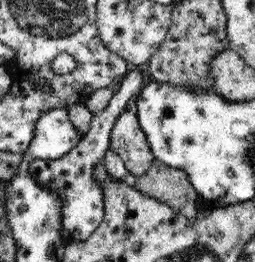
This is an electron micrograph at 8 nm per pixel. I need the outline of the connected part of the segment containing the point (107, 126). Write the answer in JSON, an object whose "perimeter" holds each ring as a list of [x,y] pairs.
{"perimeter":[[[130,70],[125,74],[120,88],[114,92],[106,109],[99,115],[93,115],[90,128],[81,137],[81,141],[58,160],[34,160],[30,164],[30,173],[42,187],[56,189],[62,197],[62,229],[69,235],[69,240],[83,241],[98,228],[104,218],[104,189],[102,183],[94,177],[94,170],[103,162],[104,154],[109,149],[111,130],[116,117],[127,110],[130,98],[142,88],[144,76],[140,70]]]}

